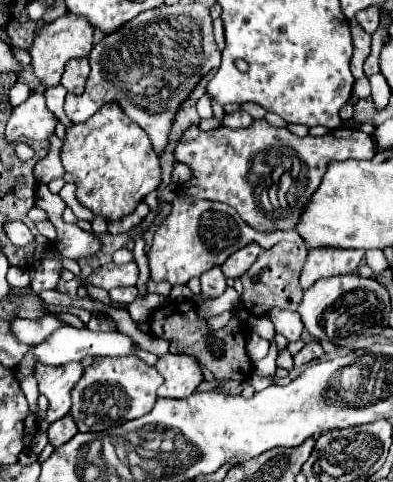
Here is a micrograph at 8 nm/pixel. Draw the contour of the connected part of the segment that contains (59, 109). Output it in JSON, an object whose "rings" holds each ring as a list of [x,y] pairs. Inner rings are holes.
{"rings":[[[59,84],[58,86],[47,88],[44,94],[47,108],[57,116],[65,128],[71,128],[73,122],[67,118],[67,114],[63,109],[67,90]]]}

